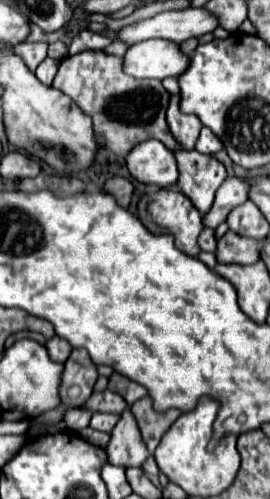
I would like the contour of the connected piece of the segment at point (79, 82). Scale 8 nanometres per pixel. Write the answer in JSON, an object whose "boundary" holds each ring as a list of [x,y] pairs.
{"boundary":[[[82,51],[62,59],[54,77],[54,85],[66,93],[82,111],[92,117],[94,135],[98,145],[110,149],[114,155],[126,157],[138,143],[146,139],[158,139],[172,151],[182,151],[182,145],[174,139],[166,125],[166,107],[170,93],[162,87],[162,81],[134,79],[122,73],[122,59],[104,51]]]}

